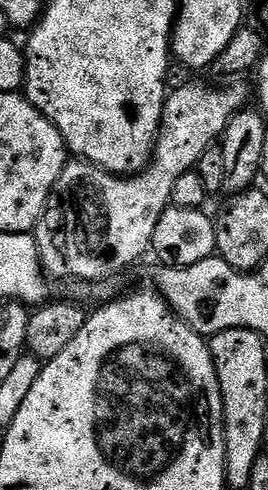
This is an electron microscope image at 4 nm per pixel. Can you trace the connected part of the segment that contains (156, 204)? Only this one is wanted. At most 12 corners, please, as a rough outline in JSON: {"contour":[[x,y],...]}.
{"contour":[[251,89],[165,98],[153,159],[70,160],[35,236],[50,278],[103,281],[150,252],[179,175]]}

